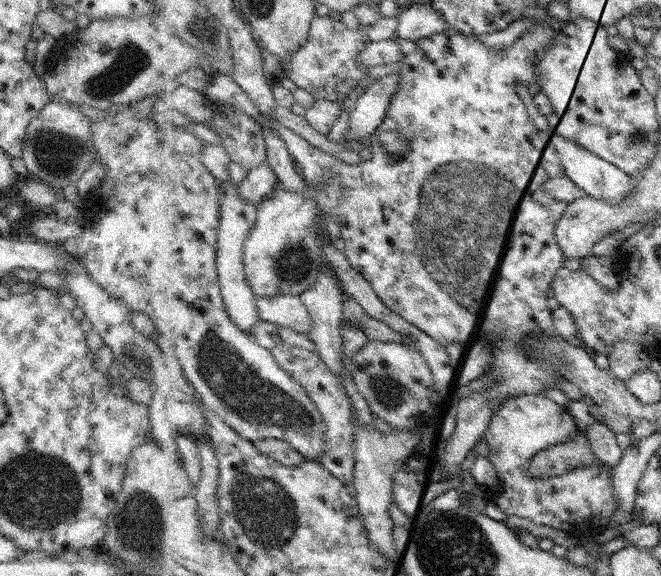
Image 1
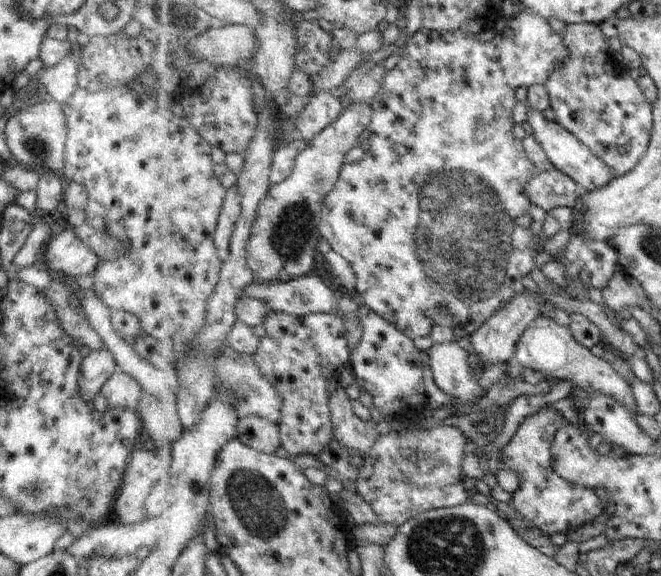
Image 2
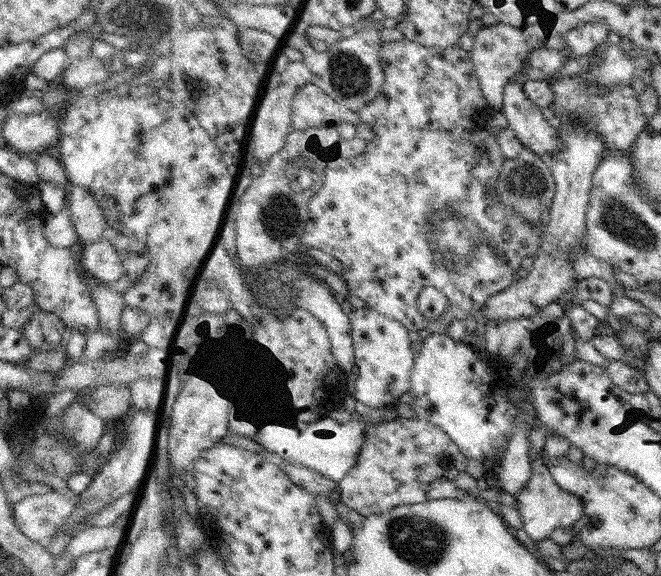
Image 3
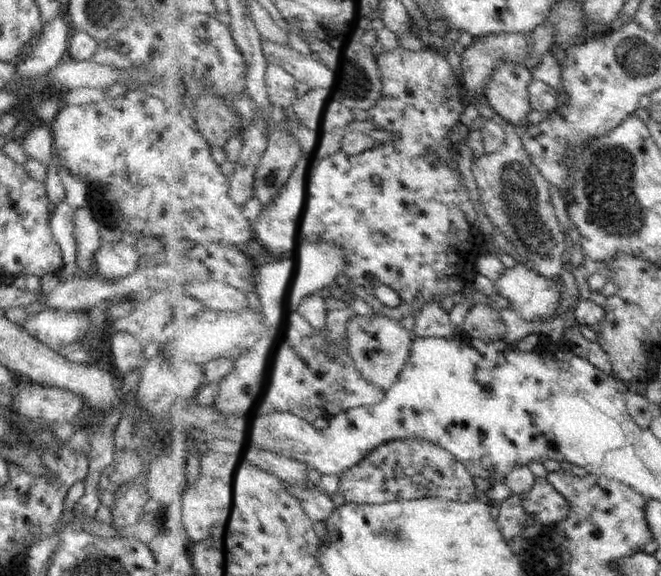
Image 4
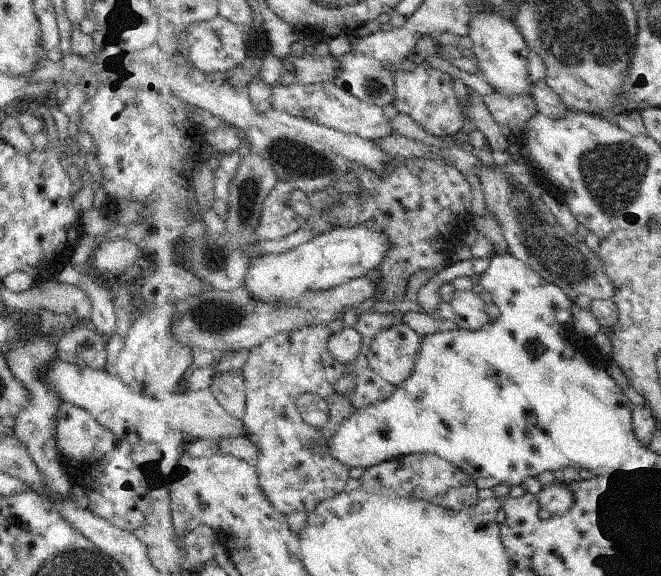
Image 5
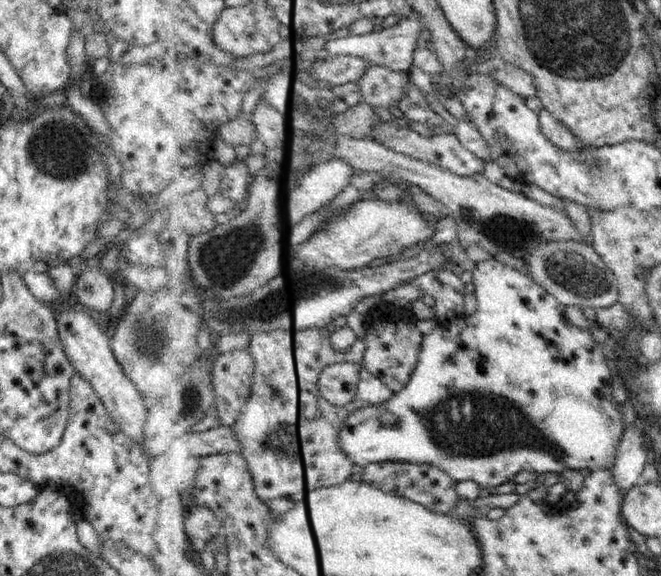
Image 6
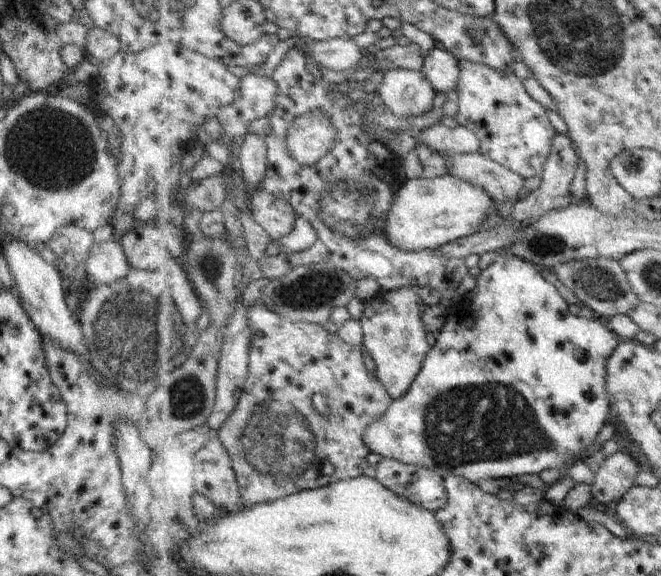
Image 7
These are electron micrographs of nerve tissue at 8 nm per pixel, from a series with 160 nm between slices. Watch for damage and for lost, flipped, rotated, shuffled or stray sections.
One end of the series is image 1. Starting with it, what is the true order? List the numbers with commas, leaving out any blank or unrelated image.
1, 2, 3, 4, 5, 6, 7

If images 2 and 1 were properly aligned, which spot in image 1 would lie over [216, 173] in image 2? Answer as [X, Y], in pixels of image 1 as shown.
[221, 175]

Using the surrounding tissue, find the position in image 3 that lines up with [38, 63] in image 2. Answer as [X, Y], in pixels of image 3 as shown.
[48, 66]

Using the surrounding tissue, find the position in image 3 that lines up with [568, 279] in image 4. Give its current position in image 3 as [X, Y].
[567, 278]

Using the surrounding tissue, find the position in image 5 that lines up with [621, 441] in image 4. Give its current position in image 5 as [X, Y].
[626, 442]

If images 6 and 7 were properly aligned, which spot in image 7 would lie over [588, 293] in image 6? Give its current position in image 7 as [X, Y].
[593, 293]

